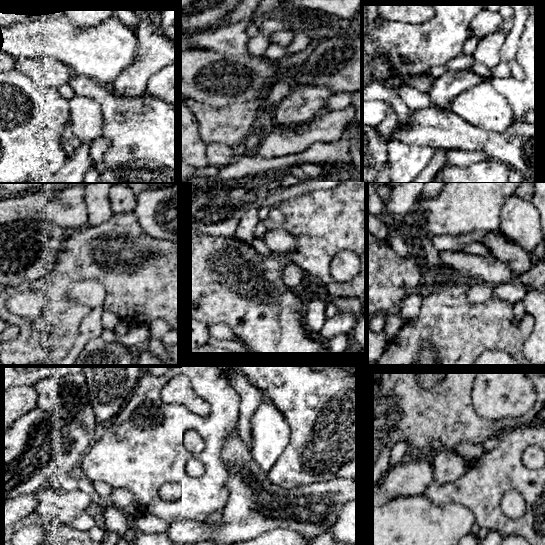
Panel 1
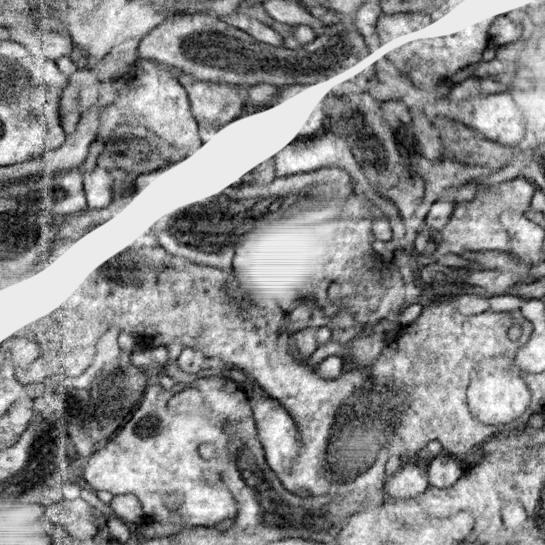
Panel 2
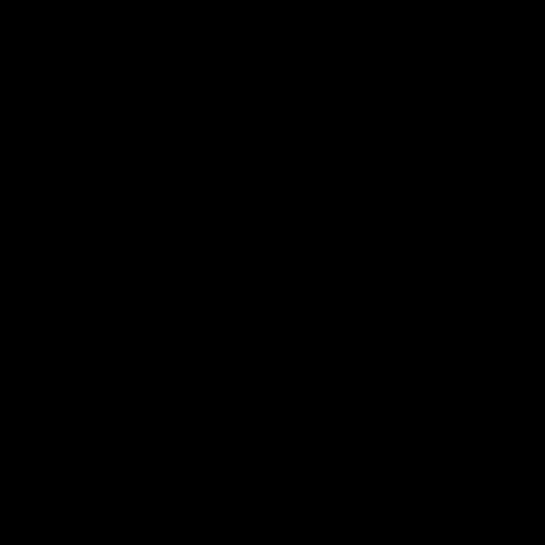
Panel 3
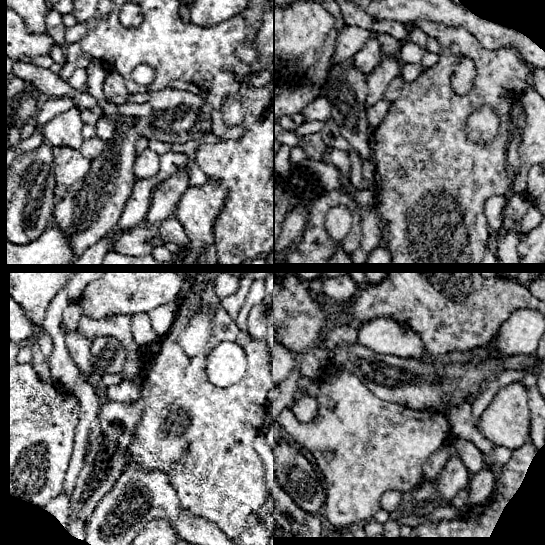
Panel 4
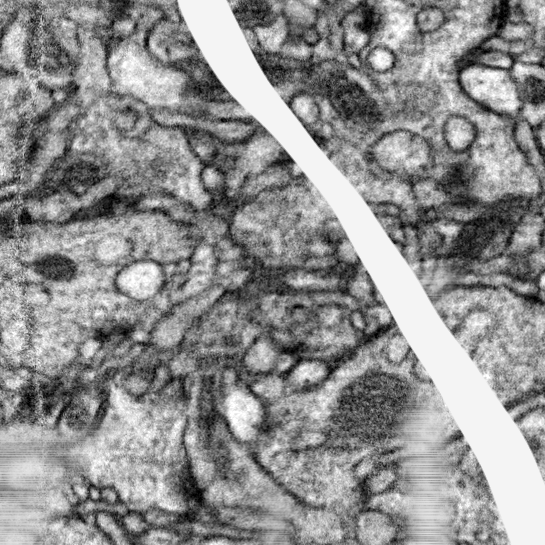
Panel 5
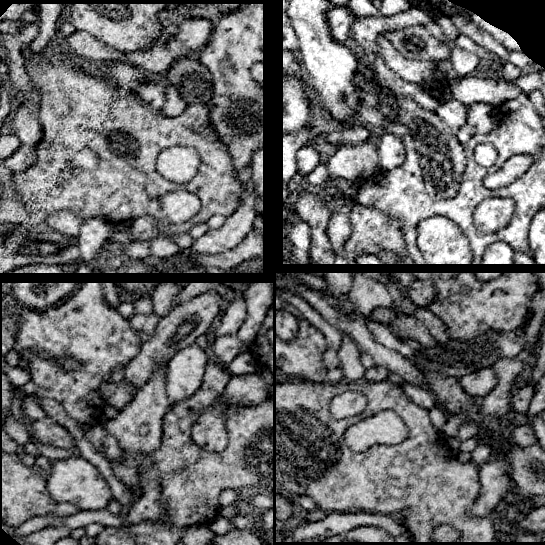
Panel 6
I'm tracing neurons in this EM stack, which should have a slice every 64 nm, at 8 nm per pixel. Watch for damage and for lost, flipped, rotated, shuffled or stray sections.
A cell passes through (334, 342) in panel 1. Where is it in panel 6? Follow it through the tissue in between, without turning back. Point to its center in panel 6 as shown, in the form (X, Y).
(246, 390)

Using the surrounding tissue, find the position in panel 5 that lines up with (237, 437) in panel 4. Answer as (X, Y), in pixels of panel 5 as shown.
(84, 323)

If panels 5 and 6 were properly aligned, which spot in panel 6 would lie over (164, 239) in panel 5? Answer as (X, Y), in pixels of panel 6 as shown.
(220, 188)

